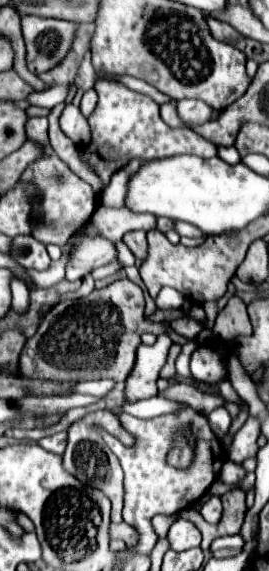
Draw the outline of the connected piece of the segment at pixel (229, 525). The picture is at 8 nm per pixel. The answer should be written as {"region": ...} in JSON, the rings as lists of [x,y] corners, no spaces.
{"region":[[[235,487],[235,489],[227,491],[227,493],[221,497],[221,501],[223,501],[223,519],[221,519],[219,523],[215,523],[215,525],[207,523],[207,521],[197,513],[195,507],[187,507],[187,509],[179,511],[179,515],[181,515],[183,519],[195,523],[195,527],[201,531],[201,535],[203,535],[201,547],[203,547],[203,549],[209,549],[209,545],[211,545],[213,539],[223,537],[223,535],[235,535],[235,533],[239,533],[239,529],[241,529],[241,523],[243,523],[245,511],[247,511],[247,507],[245,507],[245,491],[239,489],[239,487]]]}

